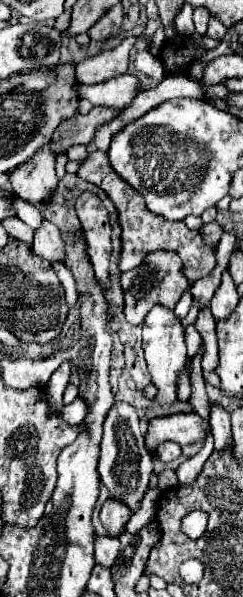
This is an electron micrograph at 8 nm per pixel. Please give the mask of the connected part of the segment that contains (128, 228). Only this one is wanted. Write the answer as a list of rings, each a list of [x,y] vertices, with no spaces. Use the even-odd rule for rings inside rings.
[[[93,152],[85,158],[85,162],[81,162],[77,176],[93,182],[95,186],[99,186],[101,190],[105,190],[105,194],[111,198],[111,202],[117,208],[117,216],[119,216],[119,226],[121,226],[121,258],[119,258],[119,270],[127,272],[133,270],[135,266],[139,266],[143,262],[143,258],[149,252],[157,252],[157,250],[167,250],[167,252],[177,252],[181,262],[183,262],[183,274],[189,280],[189,284],[197,282],[199,278],[207,276],[215,264],[215,252],[211,246],[207,246],[201,238],[201,232],[197,230],[189,230],[185,226],[185,222],[169,222],[163,216],[151,214],[143,202],[143,196],[133,190],[131,186],[127,186],[127,182],[123,182],[115,170],[111,168],[107,154],[105,152]]]

